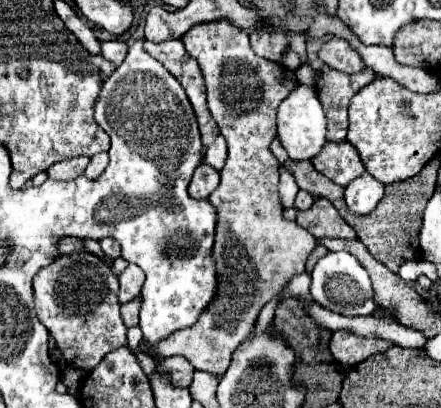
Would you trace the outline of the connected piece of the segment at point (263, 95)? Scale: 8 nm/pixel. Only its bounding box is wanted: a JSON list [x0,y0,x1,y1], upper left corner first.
[158,18,316,376]

